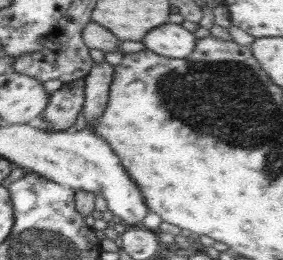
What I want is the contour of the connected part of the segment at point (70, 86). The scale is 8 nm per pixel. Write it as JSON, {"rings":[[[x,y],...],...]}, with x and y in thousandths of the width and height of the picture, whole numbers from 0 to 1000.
{"rings":[[[297,300],[223,319],[223,338],[173,365],[170,404],[145,450],[173,469],[191,500],[258,504],[279,431],[307,423],[297,338]]]}

